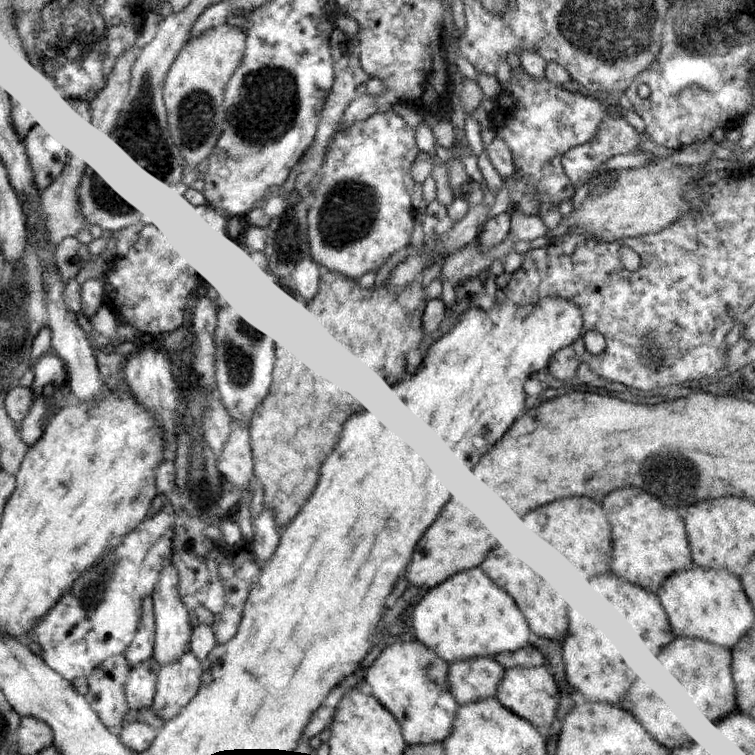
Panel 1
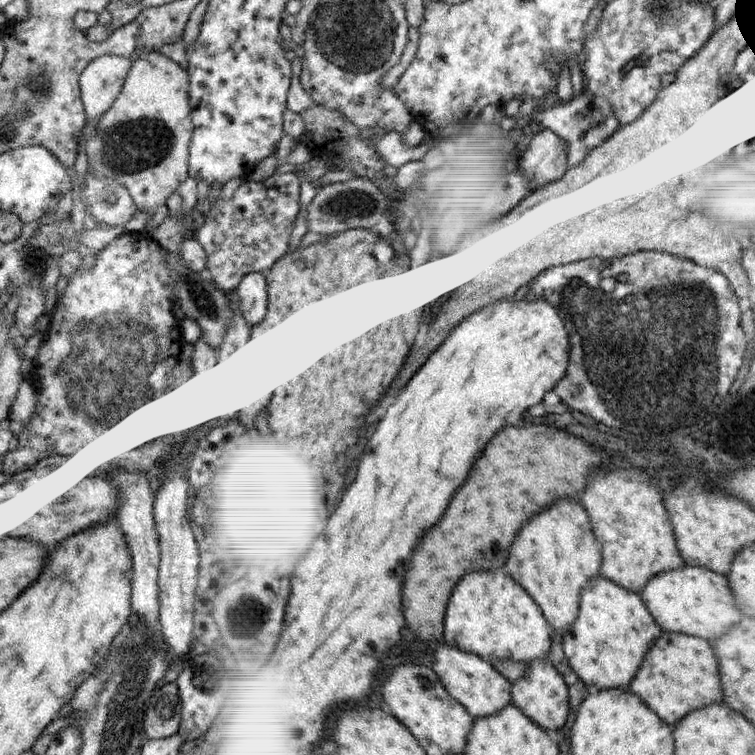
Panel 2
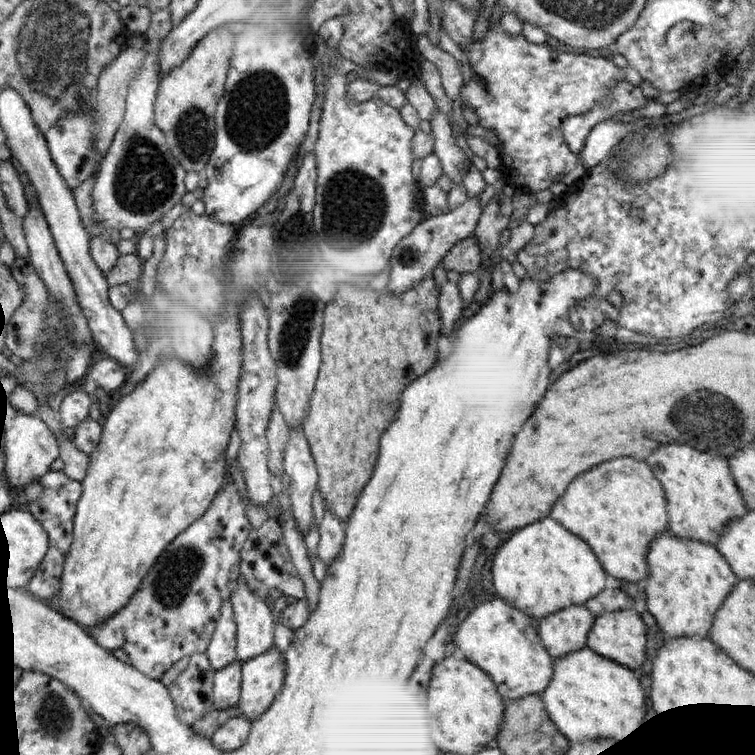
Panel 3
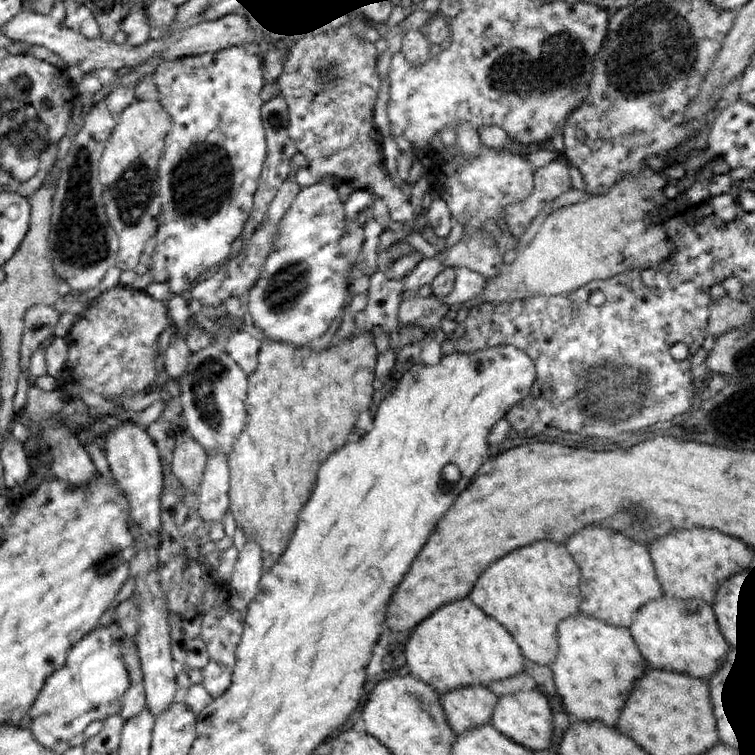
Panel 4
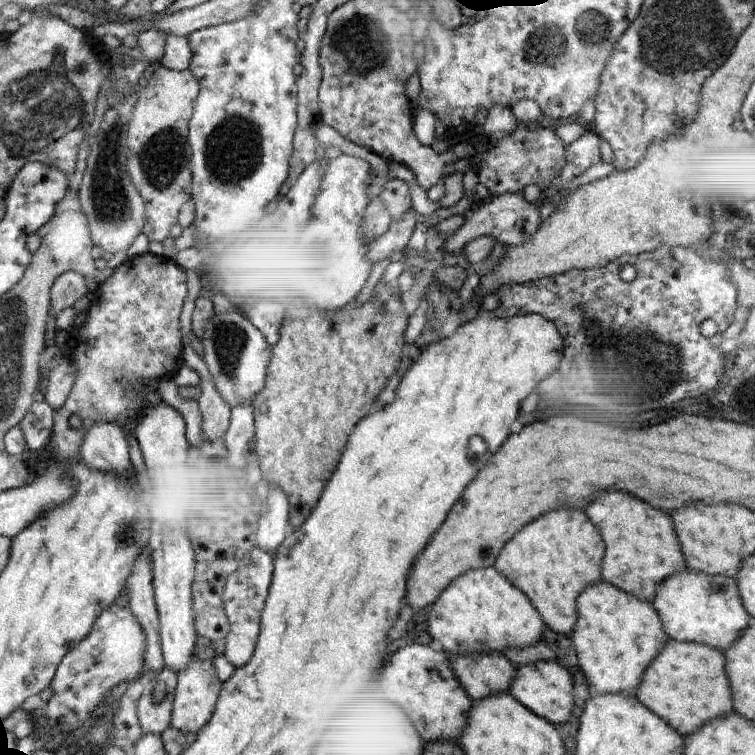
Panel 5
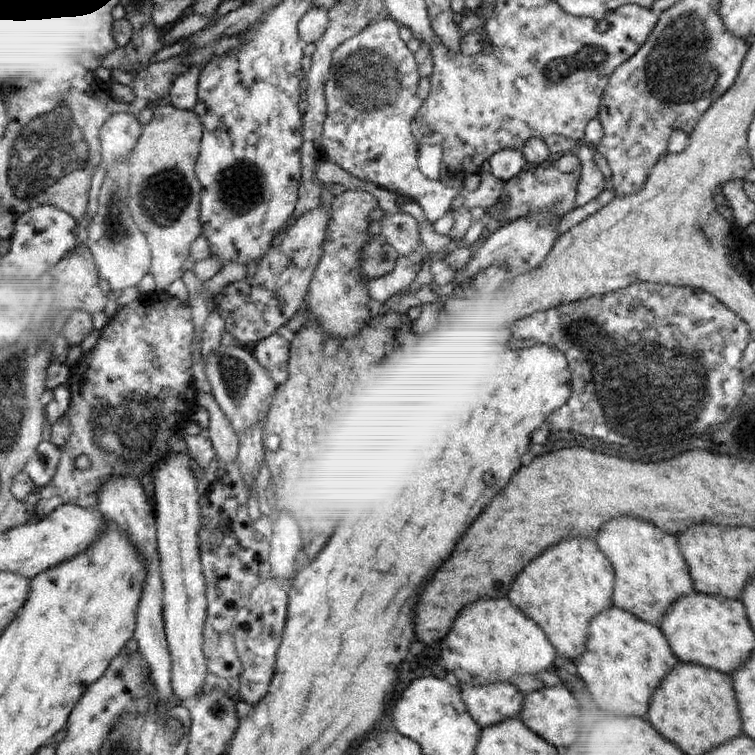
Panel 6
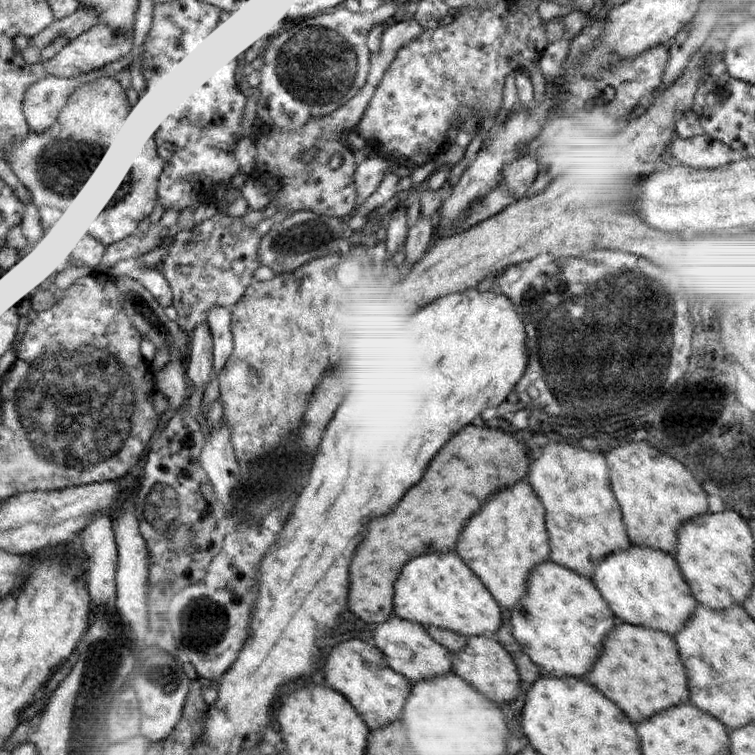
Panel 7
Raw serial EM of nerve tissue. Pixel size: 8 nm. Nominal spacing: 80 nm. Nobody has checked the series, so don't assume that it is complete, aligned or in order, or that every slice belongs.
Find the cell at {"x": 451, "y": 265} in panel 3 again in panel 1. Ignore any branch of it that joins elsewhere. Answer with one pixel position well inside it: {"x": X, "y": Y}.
{"x": 461, "y": 266}

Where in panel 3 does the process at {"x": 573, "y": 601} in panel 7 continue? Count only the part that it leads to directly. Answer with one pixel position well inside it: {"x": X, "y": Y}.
{"x": 687, "y": 582}

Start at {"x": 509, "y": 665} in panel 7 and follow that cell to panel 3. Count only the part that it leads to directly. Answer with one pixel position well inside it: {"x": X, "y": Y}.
{"x": 622, "y": 636}

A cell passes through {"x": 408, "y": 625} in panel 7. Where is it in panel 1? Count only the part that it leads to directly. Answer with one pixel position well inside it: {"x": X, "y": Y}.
{"x": 474, "y": 680}

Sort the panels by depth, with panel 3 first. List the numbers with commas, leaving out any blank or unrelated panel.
3, 1, 4, 5, 6, 2, 7

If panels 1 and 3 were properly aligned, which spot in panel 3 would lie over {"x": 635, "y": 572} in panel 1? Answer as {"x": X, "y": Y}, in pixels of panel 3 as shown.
{"x": 686, "y": 519}

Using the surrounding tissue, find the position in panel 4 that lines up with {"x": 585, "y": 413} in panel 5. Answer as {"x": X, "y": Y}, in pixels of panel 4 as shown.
{"x": 558, "y": 438}

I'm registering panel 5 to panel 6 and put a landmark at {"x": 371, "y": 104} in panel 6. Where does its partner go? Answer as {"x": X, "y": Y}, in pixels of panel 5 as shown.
{"x": 366, "y": 68}

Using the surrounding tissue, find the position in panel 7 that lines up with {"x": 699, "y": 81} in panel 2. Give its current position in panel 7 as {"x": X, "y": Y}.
{"x": 664, "y": 110}

